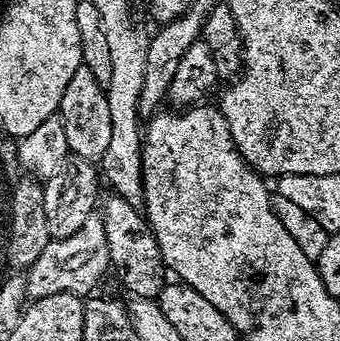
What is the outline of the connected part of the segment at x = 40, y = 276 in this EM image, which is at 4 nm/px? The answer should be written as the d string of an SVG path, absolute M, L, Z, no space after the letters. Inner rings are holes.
M93 212L85 219L80 231L65 239L55 239L48 243L39 258L26 272L26 293L30 300L48 295L77 294L85 297L92 294L103 275L110 270L109 241L105 234L102 216Z

